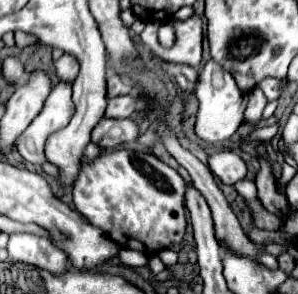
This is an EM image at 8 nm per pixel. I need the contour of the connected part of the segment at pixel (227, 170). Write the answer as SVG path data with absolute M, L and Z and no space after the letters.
M231 150L211 154L209 168L225 184L237 184L239 180L243 180L247 176L247 162L237 152L231 152Z

